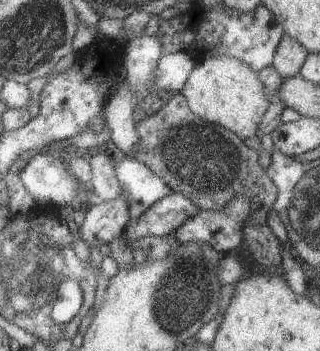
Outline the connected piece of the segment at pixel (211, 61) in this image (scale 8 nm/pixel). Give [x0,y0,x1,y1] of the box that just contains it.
[181,54,270,140]

